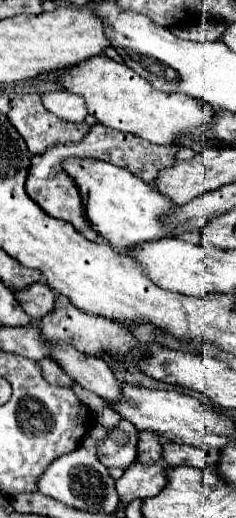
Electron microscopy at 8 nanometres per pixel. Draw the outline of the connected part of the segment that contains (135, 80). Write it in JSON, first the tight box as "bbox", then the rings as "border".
{"bbox":[59,56,215,144],"border":[[[93,56],[73,68],[69,68],[59,84],[73,94],[85,98],[89,114],[97,118],[99,124],[109,126],[113,130],[123,130],[137,134],[153,144],[177,144],[179,136],[195,136],[201,126],[209,126],[213,122],[215,110],[209,104],[201,104],[183,94],[165,94],[153,90],[149,82],[145,82],[137,72],[119,64],[107,56]]]}

